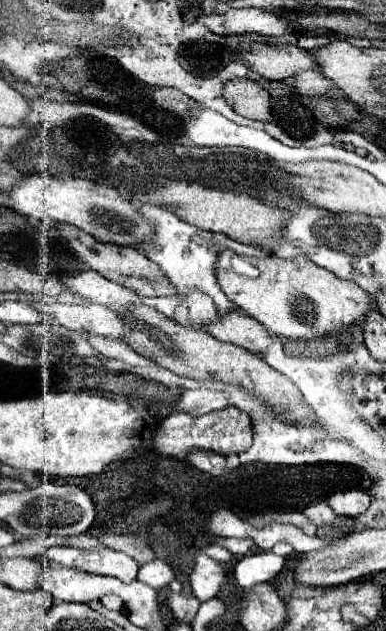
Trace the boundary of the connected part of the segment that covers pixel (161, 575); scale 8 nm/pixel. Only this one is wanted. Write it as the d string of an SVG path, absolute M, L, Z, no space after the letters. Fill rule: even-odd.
M155 559L155 561L139 567L137 579L141 579L143 583L149 583L153 589L165 589L175 579L175 573L167 561Z

